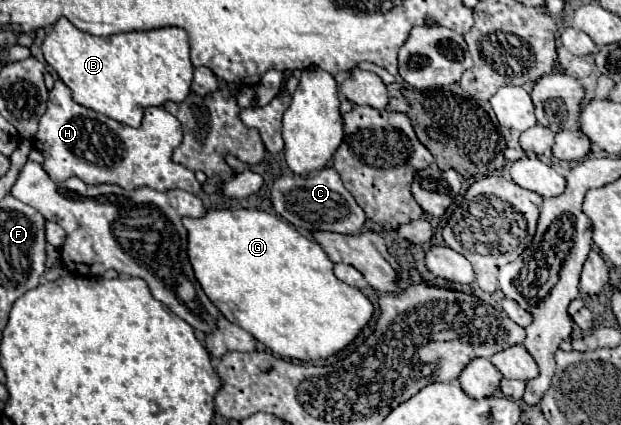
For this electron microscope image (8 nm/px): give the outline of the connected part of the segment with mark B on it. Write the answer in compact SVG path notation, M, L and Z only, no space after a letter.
M61 17L53 31L45 37L43 45L45 61L57 71L59 79L73 91L73 99L97 113L103 113L123 125L139 127L143 111L153 105L163 105L165 101L181 101L191 91L193 65L189 61L189 39L179 27L161 27L153 31L131 31L111 37L95 37L79 31L71 21Z

